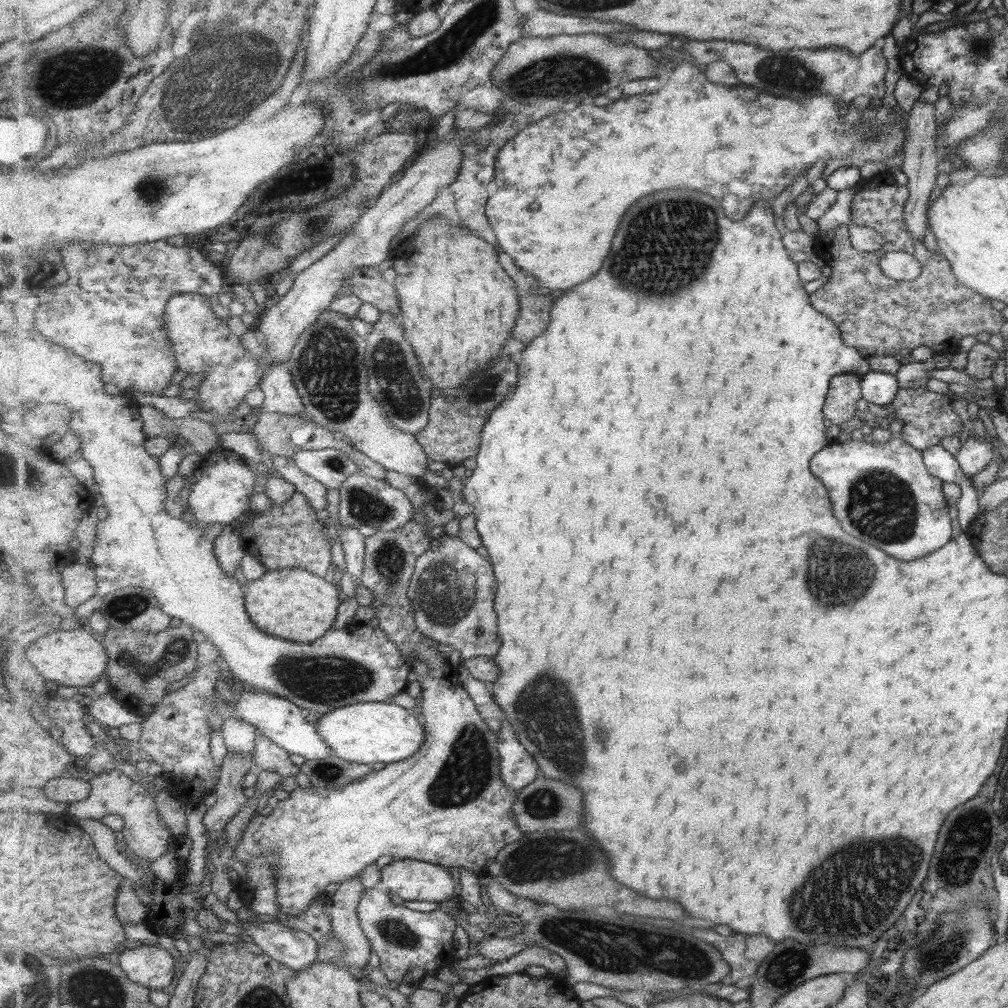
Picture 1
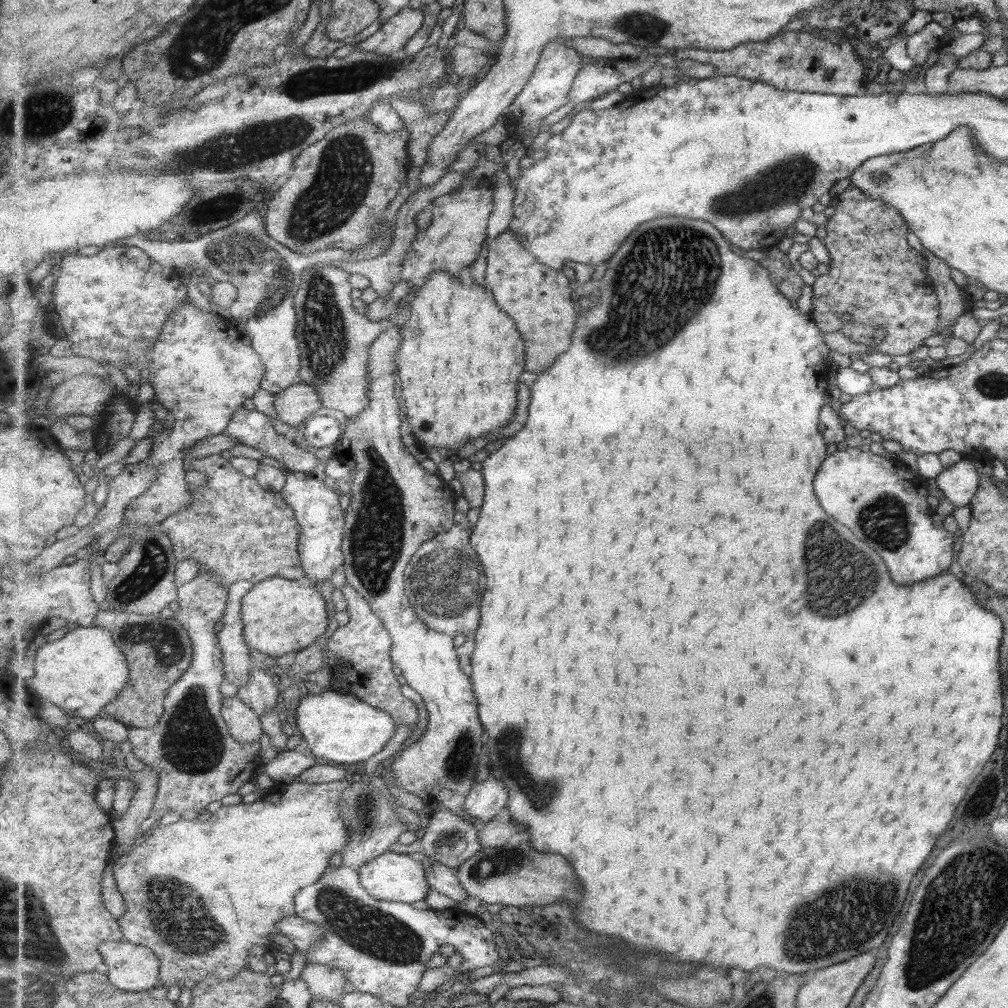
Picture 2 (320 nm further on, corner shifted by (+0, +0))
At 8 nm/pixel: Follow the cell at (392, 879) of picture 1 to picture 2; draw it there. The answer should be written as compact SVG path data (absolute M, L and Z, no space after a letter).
M387 852L382 856L370 860L359 870L361 884L367 889L369 894L377 897L379 900L401 901L407 904L426 900L431 886L426 877L426 869L421 861L413 860L411 856L405 854L395 854Z

